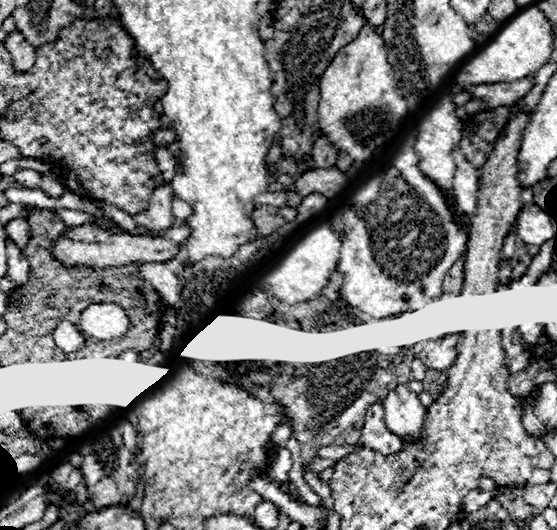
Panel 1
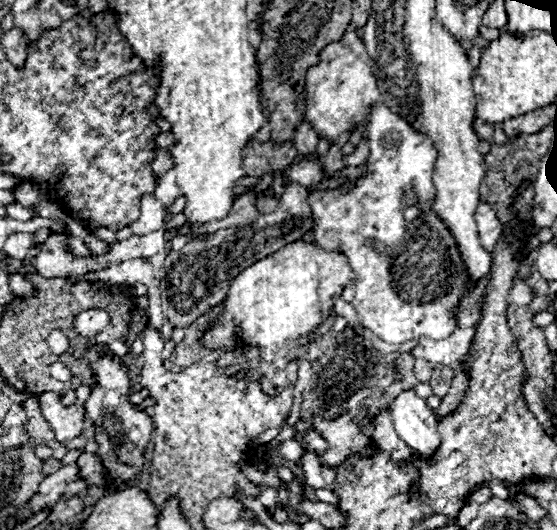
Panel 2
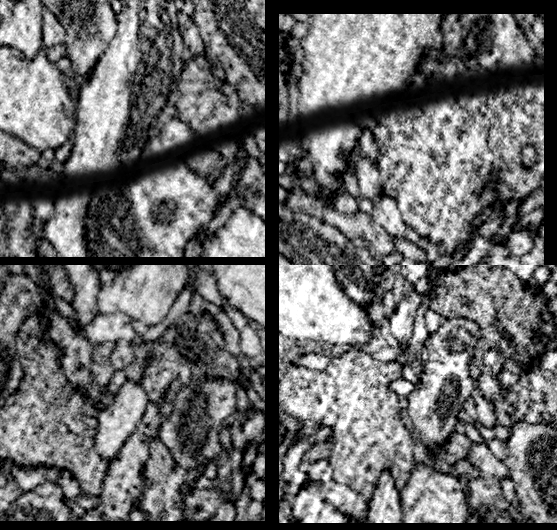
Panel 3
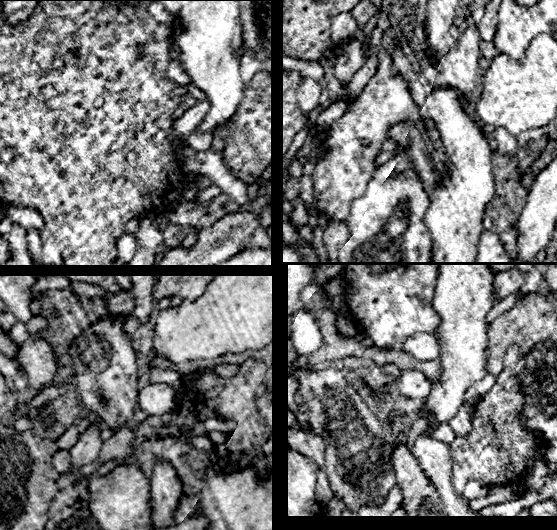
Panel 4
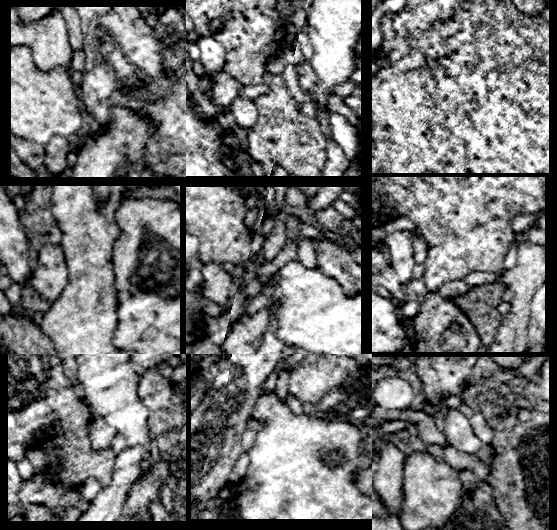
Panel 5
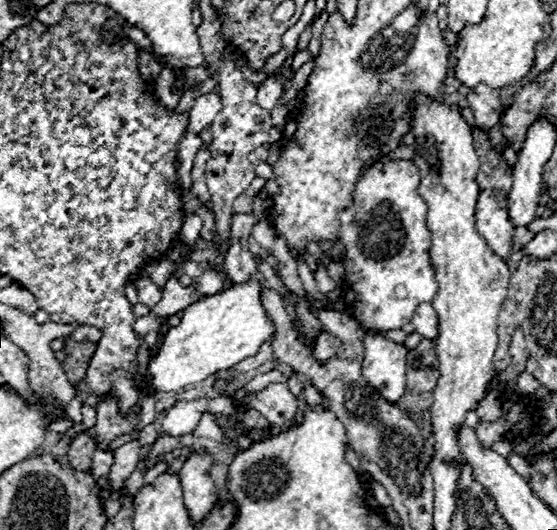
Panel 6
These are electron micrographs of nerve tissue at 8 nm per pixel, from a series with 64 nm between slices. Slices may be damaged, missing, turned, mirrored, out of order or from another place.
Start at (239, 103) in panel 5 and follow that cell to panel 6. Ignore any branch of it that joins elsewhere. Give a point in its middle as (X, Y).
(269, 92)

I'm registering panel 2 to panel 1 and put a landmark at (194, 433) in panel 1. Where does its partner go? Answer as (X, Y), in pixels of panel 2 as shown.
(210, 429)

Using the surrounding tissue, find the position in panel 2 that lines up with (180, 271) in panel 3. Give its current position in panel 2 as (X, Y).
(358, 301)

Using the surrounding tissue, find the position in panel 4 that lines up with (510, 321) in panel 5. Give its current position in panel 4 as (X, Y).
(37, 332)

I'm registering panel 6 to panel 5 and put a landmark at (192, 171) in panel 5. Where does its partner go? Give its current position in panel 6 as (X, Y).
(332, 151)

